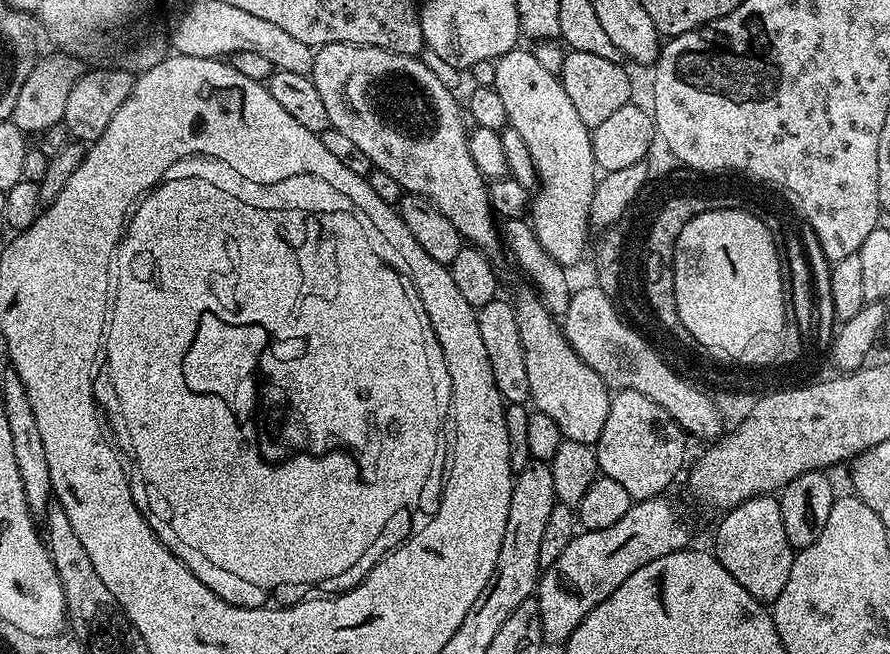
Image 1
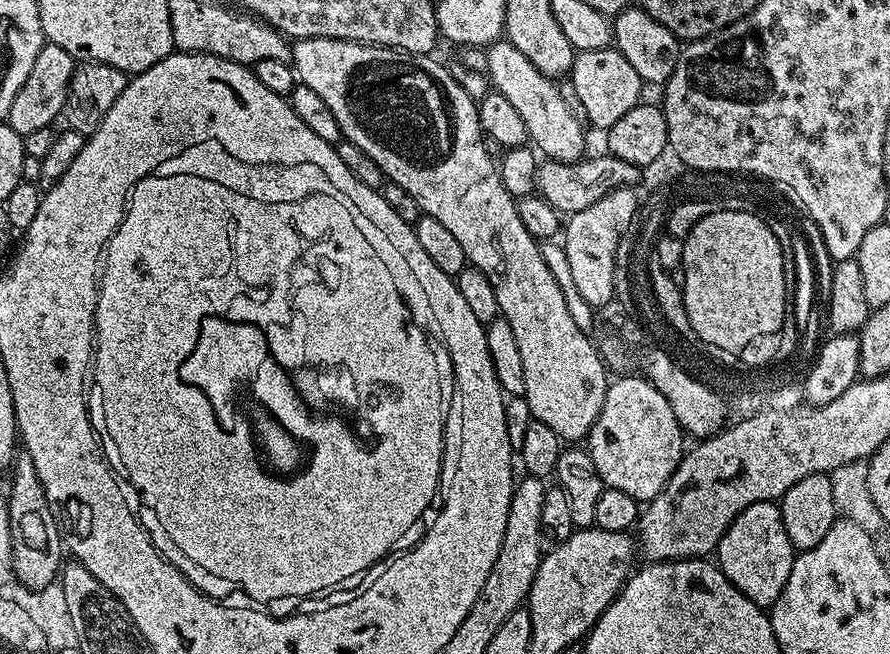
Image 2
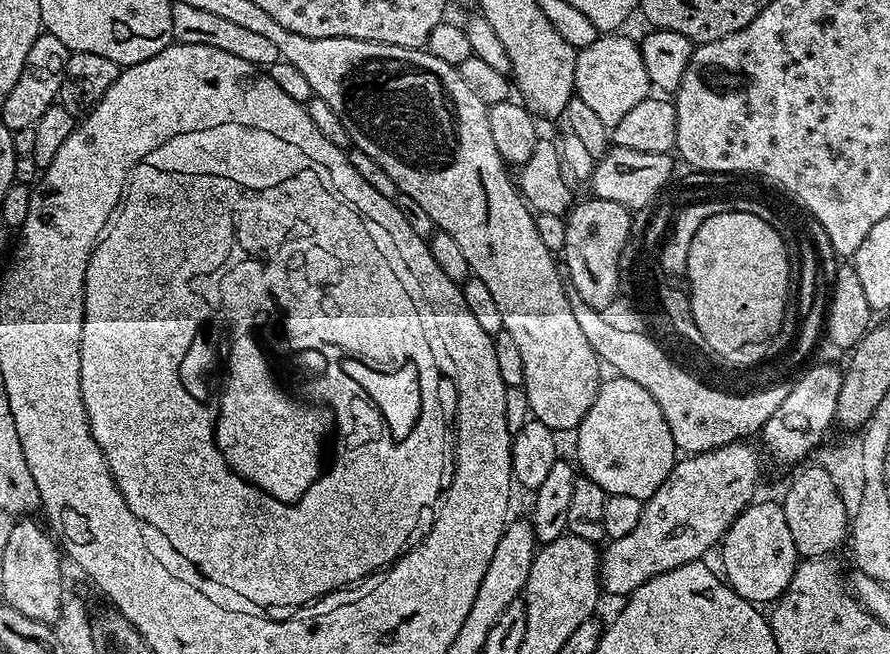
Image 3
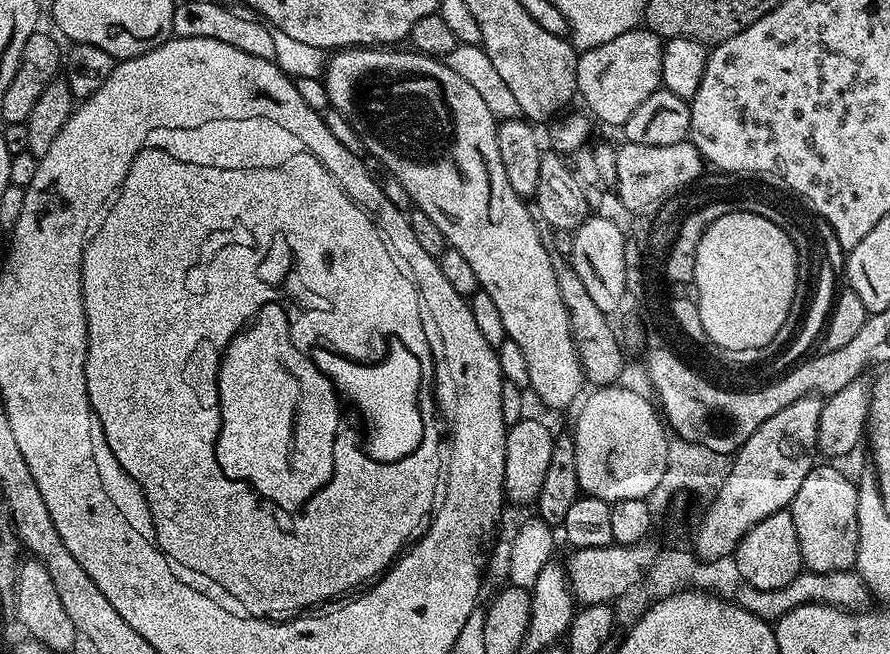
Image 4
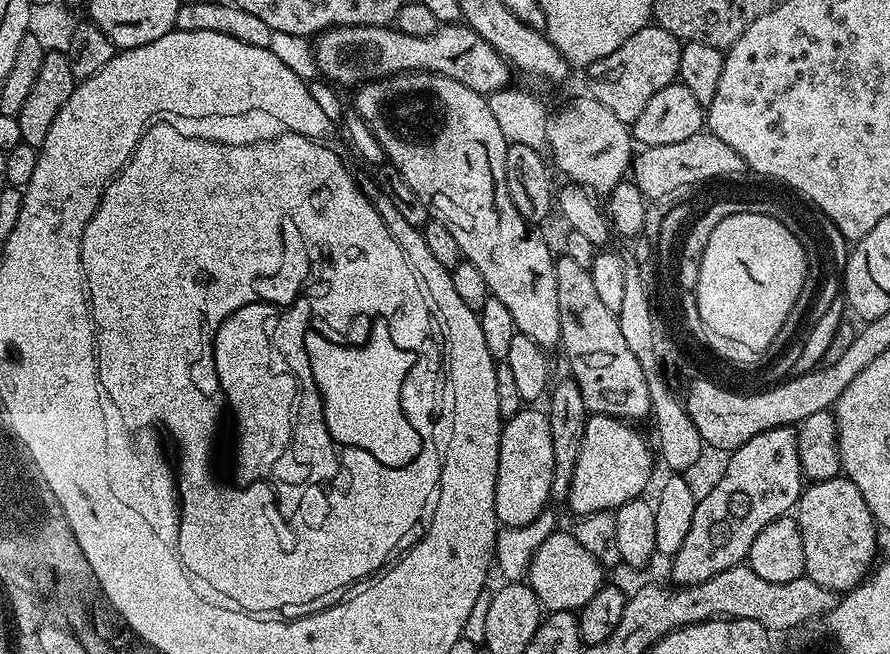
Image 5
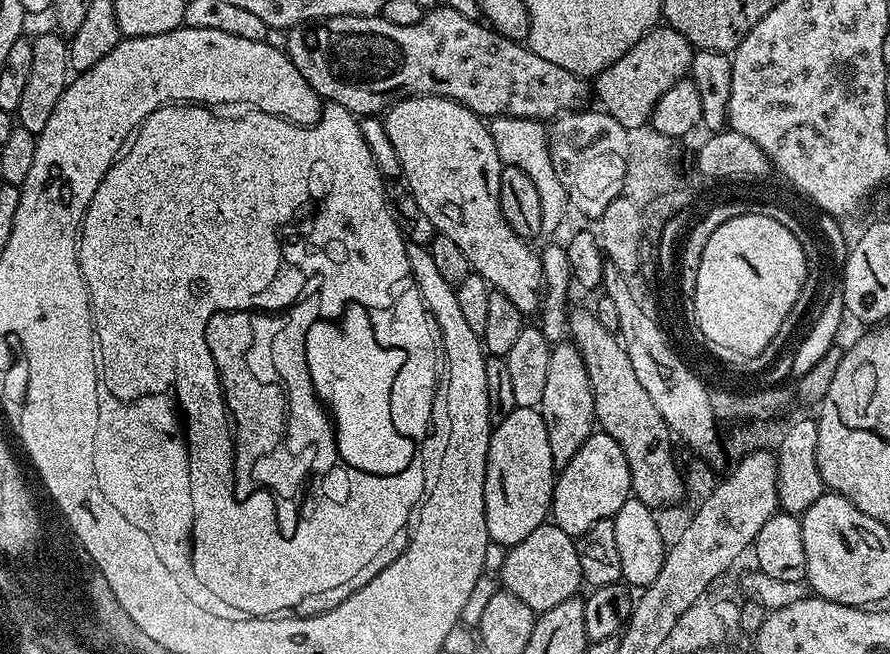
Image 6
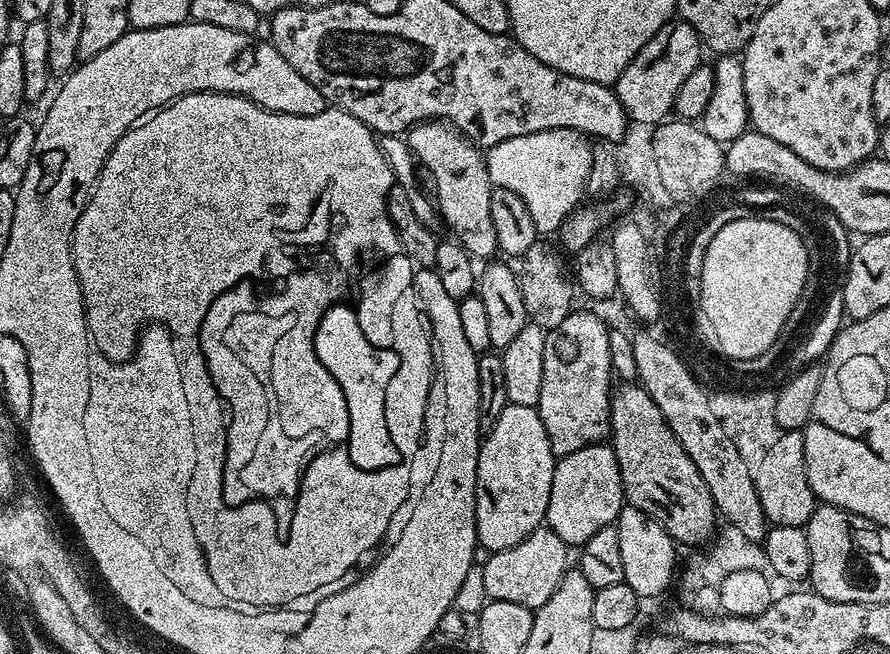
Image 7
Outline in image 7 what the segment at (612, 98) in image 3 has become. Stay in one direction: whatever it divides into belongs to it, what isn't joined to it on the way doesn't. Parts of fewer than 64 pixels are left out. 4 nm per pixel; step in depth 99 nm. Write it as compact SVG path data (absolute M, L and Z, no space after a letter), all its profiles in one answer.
M676 18L662 26L638 54L622 70L616 79L614 91L622 102L631 123L648 123L657 126L673 115L678 98L678 90L682 90L682 82L690 78L690 74L702 63L702 45L694 26Z

